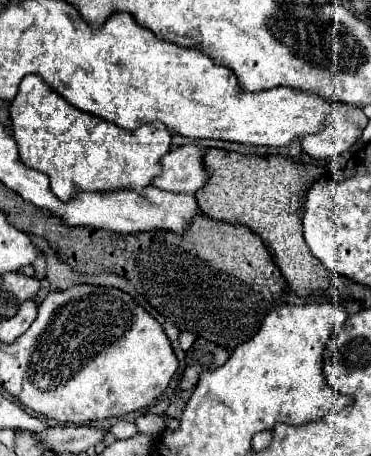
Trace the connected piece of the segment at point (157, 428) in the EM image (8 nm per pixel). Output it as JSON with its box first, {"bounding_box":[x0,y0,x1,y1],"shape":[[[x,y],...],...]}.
{"bounding_box":[134,412,166,434],"shape":[[[144,412],[134,418],[134,424],[142,434],[160,434],[166,430],[166,416]]]}

